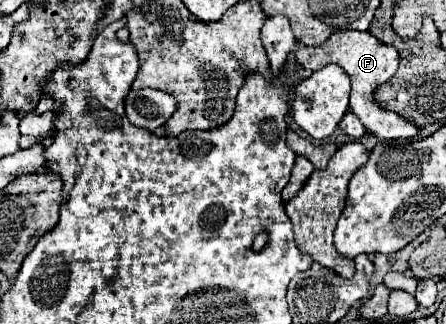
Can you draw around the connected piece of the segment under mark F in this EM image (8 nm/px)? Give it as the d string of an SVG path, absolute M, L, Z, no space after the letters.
M338 30L324 44L320 44L320 46L302 46L300 50L296 50L294 56L296 56L296 62L302 68L308 68L308 70L320 70L326 64L338 64L348 74L348 78L352 82L350 110L362 120L366 130L370 130L376 138L386 142L386 140L398 140L398 138L412 138L412 136L418 134L418 128L414 124L410 124L408 120L404 120L402 116L398 116L394 112L382 110L372 98L376 86L380 86L388 78L392 78L396 68L398 68L398 52L396 52L396 48L378 42L368 32Z

